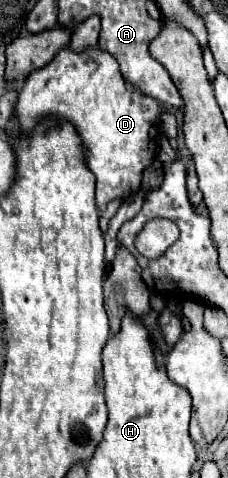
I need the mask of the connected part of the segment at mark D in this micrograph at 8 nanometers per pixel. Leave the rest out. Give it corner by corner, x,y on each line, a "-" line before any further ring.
98,45
80,53
62,47
48,65
32,71
18,95
18,125
22,131
32,131
44,115
66,117
78,129
86,145
86,163
96,175
96,201
100,209
112,199
128,197
140,189
142,173
152,163
160,139
160,105
124,81
118,61
108,51

